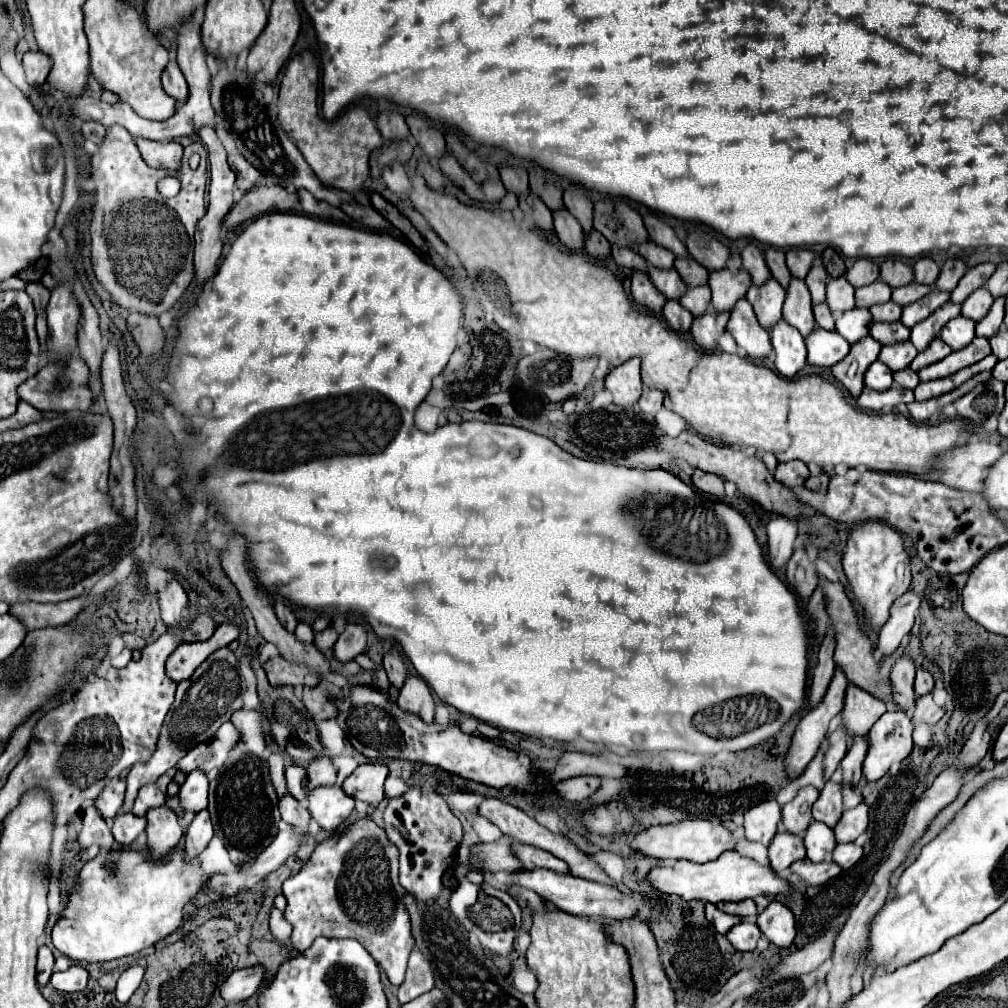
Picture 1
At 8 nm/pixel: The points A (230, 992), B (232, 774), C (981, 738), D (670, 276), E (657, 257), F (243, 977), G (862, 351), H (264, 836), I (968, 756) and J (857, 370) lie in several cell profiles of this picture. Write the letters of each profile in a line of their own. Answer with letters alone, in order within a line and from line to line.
A F
B H
C I
D
E
G J

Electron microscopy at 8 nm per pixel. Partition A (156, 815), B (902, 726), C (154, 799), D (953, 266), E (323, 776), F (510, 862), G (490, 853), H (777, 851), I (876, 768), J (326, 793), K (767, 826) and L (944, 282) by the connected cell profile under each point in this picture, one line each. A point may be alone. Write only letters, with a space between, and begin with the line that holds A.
A
B I
C
D L
E
F G
H
J
K

